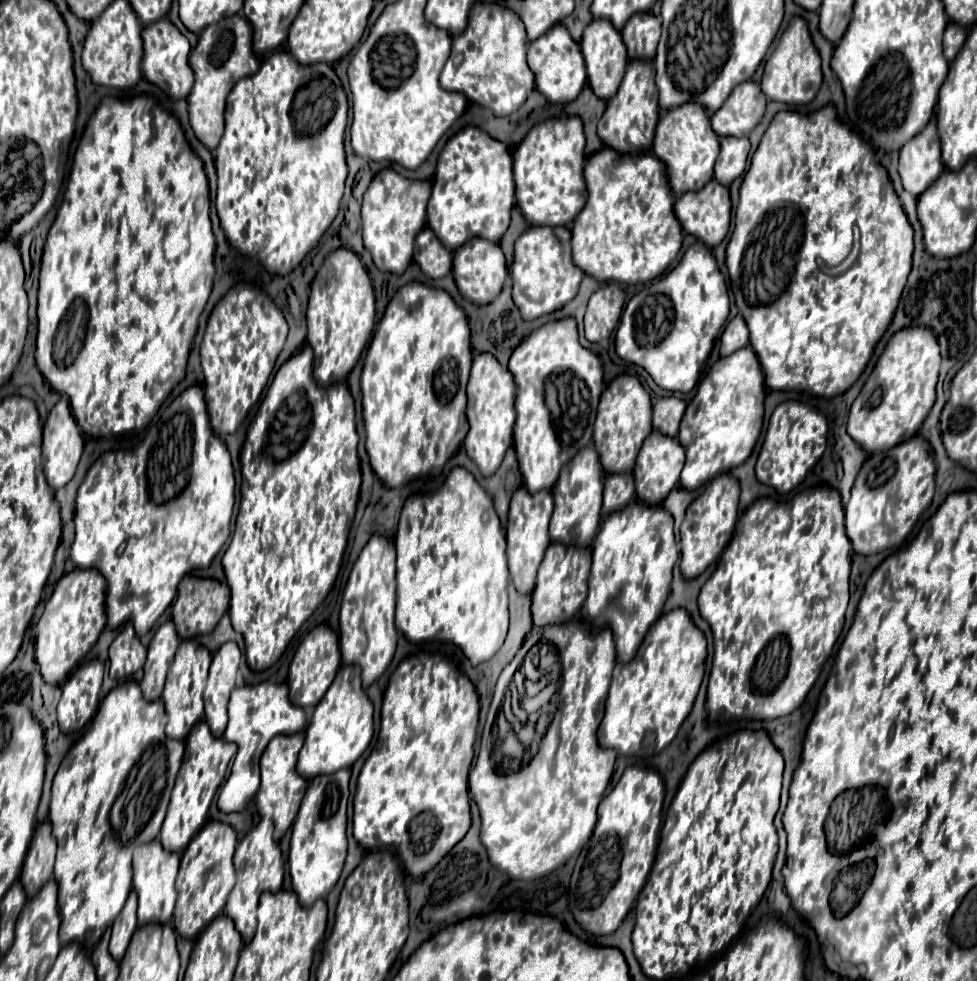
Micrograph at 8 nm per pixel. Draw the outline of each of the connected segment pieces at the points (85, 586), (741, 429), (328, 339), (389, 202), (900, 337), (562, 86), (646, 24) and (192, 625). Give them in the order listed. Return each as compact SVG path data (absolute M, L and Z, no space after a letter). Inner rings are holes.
M76 568L58 580L52 598L46 602L44 614L36 624L36 662L48 684L62 684L98 640L106 626L104 598L106 578L96 568Z
M750 346L714 362L698 384L696 396L688 404L684 420L680 422L678 440L686 448L686 464L680 476L682 488L696 490L714 476L742 464L752 454L762 430L764 396L764 372Z
M346 248L334 250L310 284L310 302L306 310L308 318L308 344L314 350L314 378L320 386L328 386L346 380L348 372L358 362L364 346L368 344L374 322L376 304L374 290L360 258Z
M392 168L380 170L370 182L362 202L364 248L382 272L402 274L412 260L414 238L426 226L426 204L432 192L430 180L410 180Z
M902 328L886 344L848 414L848 434L866 450L888 450L912 438L936 400L940 348L930 328Z
M564 24L552 26L544 36L528 44L528 66L536 76L536 90L540 90L554 104L572 102L586 84L586 66L580 46L572 40Z
M636 14L622 28L622 40L630 58L652 60L660 40L660 18L652 14Z
M184 576L178 588L178 598L172 606L172 620L176 624L178 636L188 640L196 638L200 634L212 632L212 628L218 624L222 614L228 610L230 604L230 588L224 582L218 582L214 578L196 578L196 576Z

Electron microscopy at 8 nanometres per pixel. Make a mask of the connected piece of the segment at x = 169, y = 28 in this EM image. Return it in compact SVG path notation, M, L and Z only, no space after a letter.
M160 18L142 28L142 40L144 40L144 60L142 60L144 76L160 90L164 90L168 96L186 98L194 84L194 74L192 68L188 66L190 54L188 38L168 18Z

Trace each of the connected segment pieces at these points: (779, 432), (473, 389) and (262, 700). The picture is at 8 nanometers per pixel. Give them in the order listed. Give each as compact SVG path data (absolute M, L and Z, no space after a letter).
M786 400L778 404L770 418L770 424L762 442L762 450L756 460L756 478L776 488L776 492L780 494L790 492L794 486L798 486L804 480L806 472L824 454L826 434L828 434L826 416L820 414L816 408L794 400Z
M482 352L476 354L472 360L466 396L468 396L466 416L470 430L466 434L464 448L466 454L476 462L480 472L484 476L492 476L500 466L506 448L512 444L512 428L516 420L516 408L514 408L516 384L512 380L510 370L502 368L494 356L488 356L488 352Z
M260 682L256 686L236 688L230 696L228 716L230 716L230 720L228 720L224 738L228 742L238 744L238 754L234 758L228 780L220 788L218 808L222 812L240 812L254 798L254 794L260 786L260 754L266 748L266 744L276 734L302 732L306 728L306 718L304 718L304 710L300 706L294 706L288 700L288 686L272 684L272 682Z

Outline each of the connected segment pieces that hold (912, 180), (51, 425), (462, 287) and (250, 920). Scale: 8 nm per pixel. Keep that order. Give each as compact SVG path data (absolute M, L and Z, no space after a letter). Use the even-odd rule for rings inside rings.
M932 116L926 128L902 146L898 172L904 188L910 194L920 196L942 170L944 164L940 158L940 138L936 132L936 118Z
M62 398L48 414L46 424L44 424L44 444L42 444L42 456L44 456L44 474L48 478L48 484L58 490L62 486L66 486L74 472L76 466L80 462L82 456L82 448L84 448L84 440L80 434L80 428L72 416L72 410L68 408L68 398Z
M470 238L468 242L464 242L460 248L454 250L454 262L452 262L452 274L456 280L456 286L460 290L460 294L474 302L474 304L488 304L492 302L498 292L502 290L504 278L506 278L506 260L504 254L500 250L500 246L496 242L484 240L484 238Z
M264 818L256 828L252 828L236 846L234 854L234 866L236 866L236 886L228 896L224 912L234 920L236 930L242 934L244 944L248 944L256 932L256 908L258 908L258 898L264 890L278 892L282 888L282 878L284 878L284 866L282 866L282 852L278 844L272 838L274 824L270 818Z

